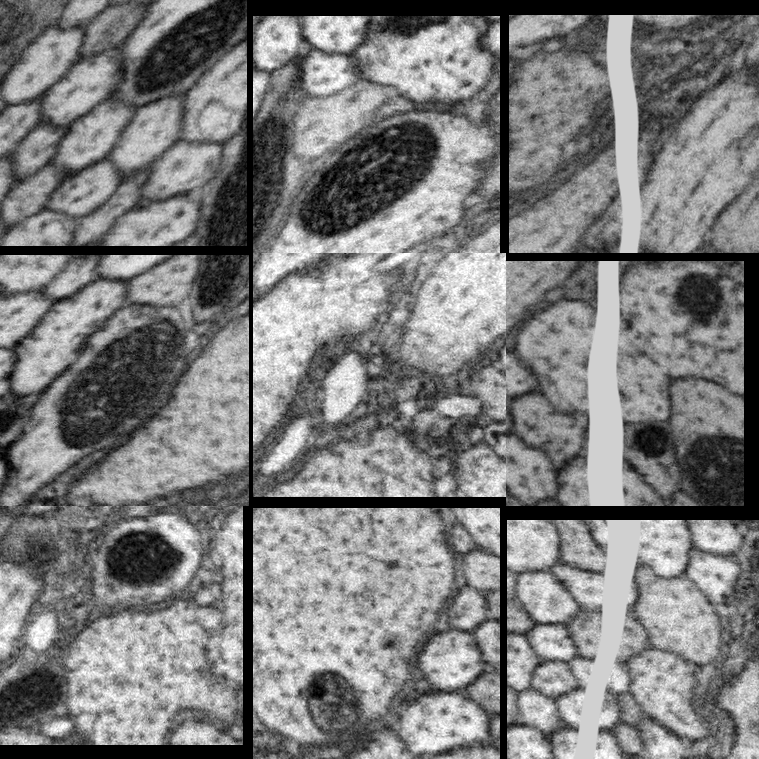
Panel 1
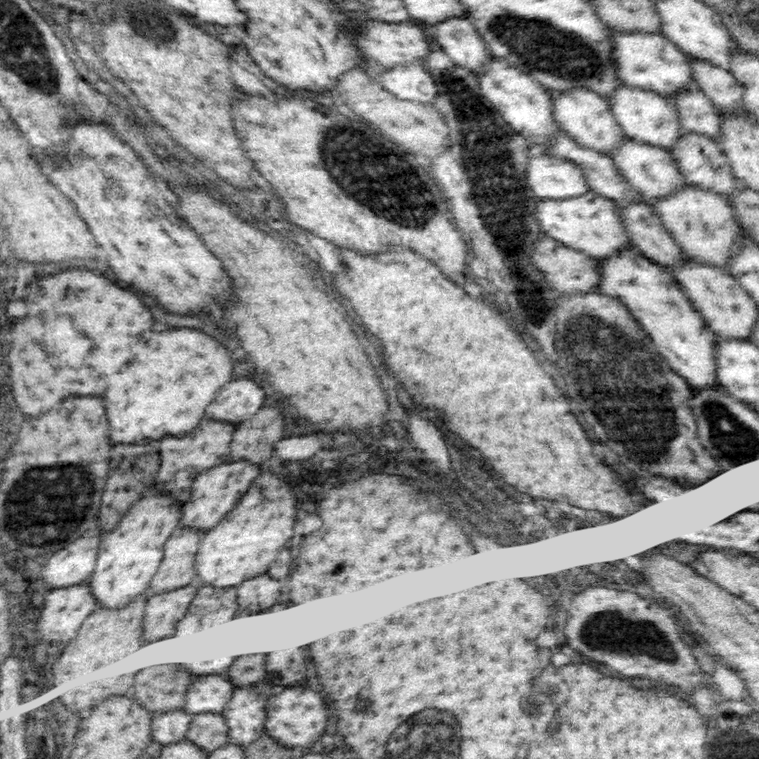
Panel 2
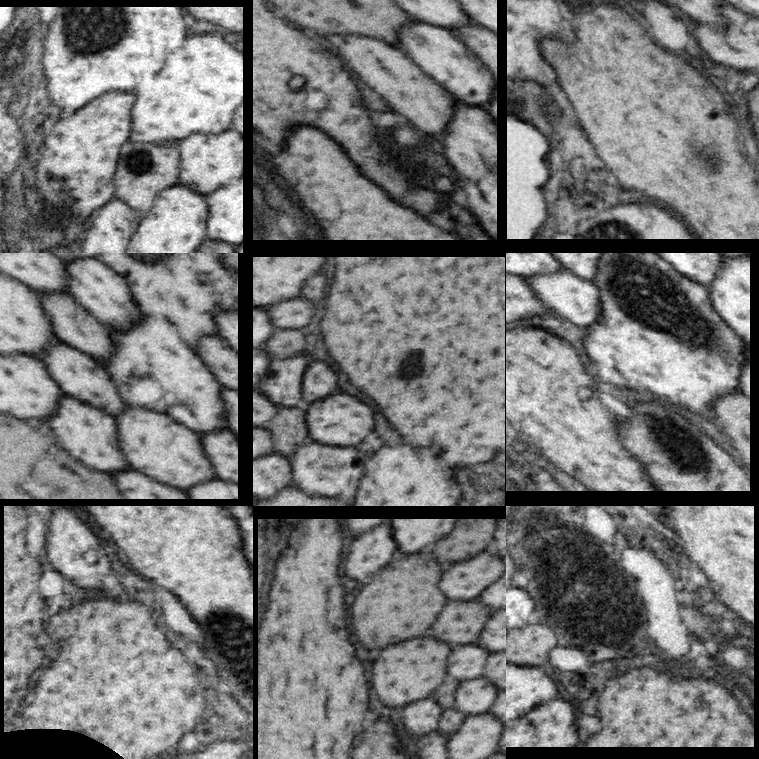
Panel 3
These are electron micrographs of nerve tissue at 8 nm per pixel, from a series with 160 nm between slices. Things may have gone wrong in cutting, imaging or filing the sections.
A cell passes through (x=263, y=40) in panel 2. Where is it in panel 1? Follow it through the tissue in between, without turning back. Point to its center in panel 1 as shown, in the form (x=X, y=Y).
(x=431, y=46)

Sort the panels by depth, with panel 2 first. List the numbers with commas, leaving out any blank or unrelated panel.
2, 1, 3

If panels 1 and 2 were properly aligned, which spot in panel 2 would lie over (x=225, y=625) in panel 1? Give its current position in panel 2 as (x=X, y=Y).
(x=538, y=678)

